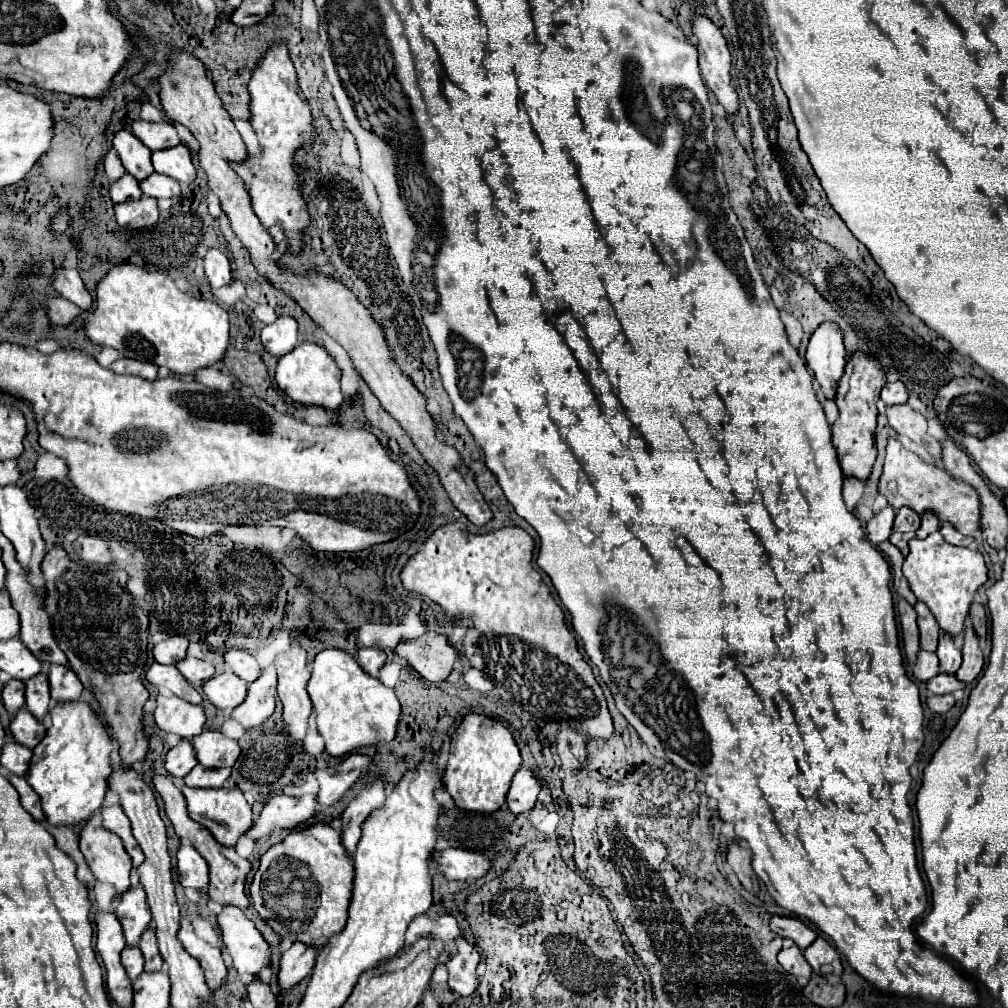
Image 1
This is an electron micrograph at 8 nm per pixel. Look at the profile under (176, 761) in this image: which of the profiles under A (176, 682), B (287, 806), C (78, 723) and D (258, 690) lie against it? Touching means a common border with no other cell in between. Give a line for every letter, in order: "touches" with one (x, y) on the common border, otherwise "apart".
A: apart
B: apart
C: apart
D: apart

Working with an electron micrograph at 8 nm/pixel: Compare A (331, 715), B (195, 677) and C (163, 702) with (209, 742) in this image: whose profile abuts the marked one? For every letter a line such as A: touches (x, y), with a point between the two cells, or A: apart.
A: apart
B: apart
C: touches (197, 735)

